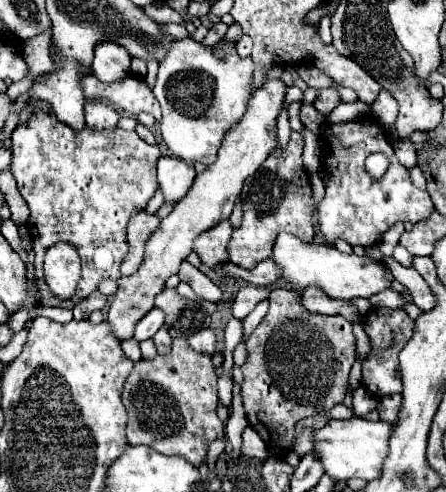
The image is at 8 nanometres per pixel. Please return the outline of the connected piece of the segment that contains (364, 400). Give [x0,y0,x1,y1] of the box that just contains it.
[352,385,376,417]

